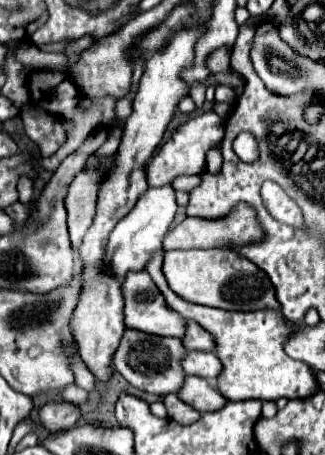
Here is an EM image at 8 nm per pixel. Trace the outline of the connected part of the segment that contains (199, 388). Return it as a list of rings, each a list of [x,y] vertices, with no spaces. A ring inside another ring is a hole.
[[[187,376],[177,396],[199,412],[215,412],[227,404],[227,398],[223,398],[209,380],[195,378],[195,376]]]

